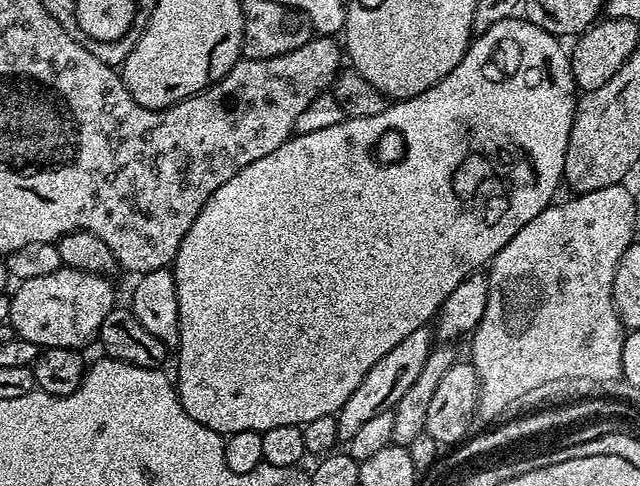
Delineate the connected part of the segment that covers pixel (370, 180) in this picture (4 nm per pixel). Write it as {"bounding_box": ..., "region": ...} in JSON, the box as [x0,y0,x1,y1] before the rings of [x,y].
{"bounding_box":[171,16,578,436],"region":[[[524,16],[499,20],[499,24],[491,24],[491,28],[487,28],[487,32],[477,34],[470,42],[463,60],[459,60],[456,68],[447,76],[443,76],[443,80],[439,80],[439,84],[427,88],[427,92],[419,92],[410,98],[394,101],[392,104],[386,105],[385,110],[379,112],[379,116],[346,118],[344,122],[331,124],[331,128],[322,128],[320,132],[294,133],[282,146],[275,148],[275,152],[267,152],[267,156],[263,156],[263,160],[255,160],[251,164],[247,164],[247,168],[235,172],[235,176],[231,176],[231,180],[227,180],[227,184],[215,188],[215,192],[209,197],[207,204],[203,204],[199,216],[195,216],[195,224],[191,224],[191,228],[187,228],[187,236],[183,236],[183,240],[179,244],[179,252],[173,257],[171,267],[177,281],[179,332],[181,333],[181,345],[175,350],[175,354],[177,354],[175,385],[177,397],[180,398],[187,416],[191,416],[191,420],[199,420],[199,424],[211,428],[215,433],[228,436],[235,432],[247,432],[248,430],[260,432],[280,428],[282,424],[302,427],[319,416],[336,415],[337,411],[343,408],[343,404],[347,404],[351,392],[355,392],[355,388],[359,388],[359,384],[363,384],[363,376],[367,376],[367,372],[371,372],[371,368],[375,368],[379,359],[387,356],[387,352],[391,352],[391,348],[395,348],[395,344],[399,344],[399,340],[407,340],[407,336],[411,336],[411,332],[432,323],[438,317],[447,296],[451,296],[451,292],[455,292],[455,288],[459,288],[461,282],[464,282],[470,274],[480,271],[486,264],[492,263],[494,256],[508,244],[511,236],[515,236],[515,232],[519,232],[519,228],[523,228],[523,224],[531,224],[531,220],[535,220],[535,216],[539,216],[539,212],[543,212],[549,207],[558,197],[557,189],[562,189],[563,186],[567,140],[571,136],[578,100],[577,81],[573,79],[573,69],[569,63],[570,51],[566,47],[564,50],[561,42],[562,39],[558,35],[539,28]]]}

